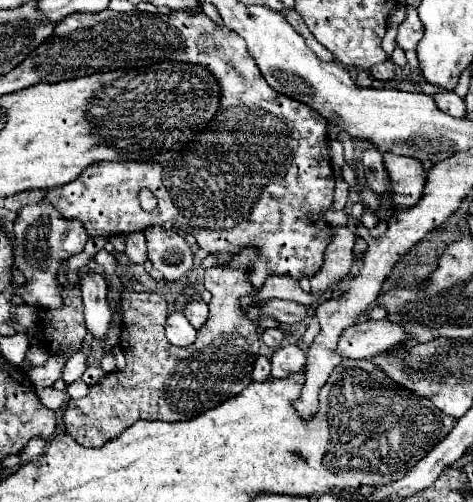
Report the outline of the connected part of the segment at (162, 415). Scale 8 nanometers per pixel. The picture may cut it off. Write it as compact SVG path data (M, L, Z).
M245 247L239 253L231 257L229 263L209 267L205 271L205 289L213 295L209 303L209 319L207 323L197 331L197 339L191 347L175 347L167 341L165 337L165 322L168 317L168 306L165 299L157 293L123 293L121 305L123 305L123 329L119 337L119 347L123 349L127 357L127 367L123 371L113 371L105 375L99 383L89 385L89 393L83 399L77 399L63 411L63 421L67 427L67 433L75 437L77 443L83 447L101 447L107 441L119 437L127 427L137 423L139 419L147 421L183 421L197 417L199 413L205 413L207 409L223 403L225 399L239 395L249 383L251 383L251 369L257 359L259 351L259 341L257 341L257 331L267 329L267 327L277 327L273 319L263 321L249 321L243 317L239 309L241 297L247 295L257 295L255 285L249 281L253 261L257 259L259 249L255 247Z

